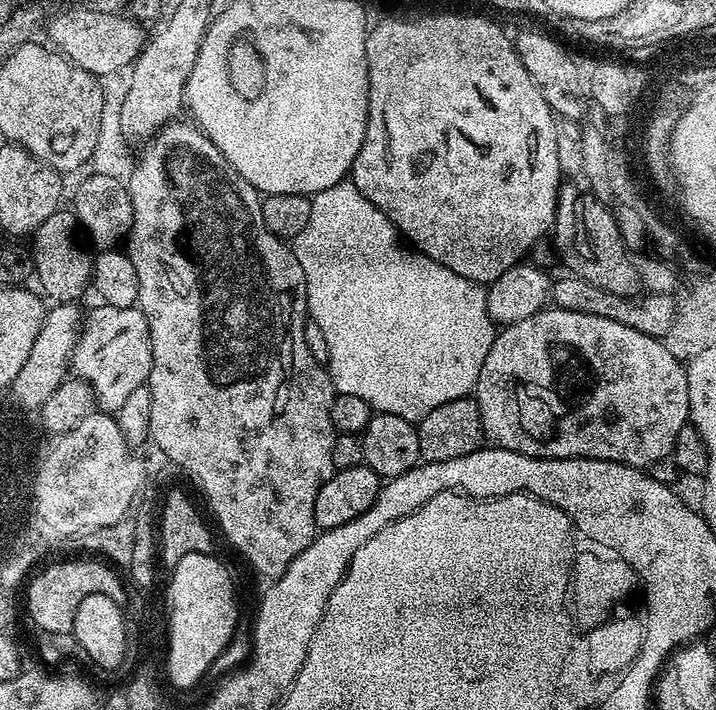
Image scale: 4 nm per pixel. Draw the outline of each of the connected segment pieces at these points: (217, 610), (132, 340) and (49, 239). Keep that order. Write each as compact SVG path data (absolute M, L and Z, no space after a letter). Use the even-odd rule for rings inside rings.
M190 553L186 554L178 562L178 571L176 571L176 584L168 584L170 590L170 598L172 605L176 608L176 616L172 616L172 656L170 657L170 670L172 672L172 680L176 680L176 684L192 684L196 680L196 676L205 679L208 675L208 667L218 658L218 654L222 654L222 650L232 640L232 634L236 631L236 622L238 613L236 613L236 592L232 589L232 576L228 573L228 568L220 560L215 560L215 555L206 553Z
M101 303L92 313L87 313L83 321L80 336L72 351L71 371L92 388L94 404L99 411L116 414L130 394L138 387L147 385L152 365L152 346L148 319L141 314L139 307L119 308Z
M61 210L50 214L50 218L46 218L46 222L42 222L42 226L38 226L38 230L30 237L32 260L36 264L34 276L37 281L40 279L39 291L49 301L76 302L84 291L89 291L93 257L90 252L88 256L87 250L80 245L76 230L78 232L75 213L72 210Z

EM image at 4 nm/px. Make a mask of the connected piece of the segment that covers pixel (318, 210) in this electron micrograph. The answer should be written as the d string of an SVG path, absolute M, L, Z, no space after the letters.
M341 182L317 192L311 197L311 201L310 222L306 222L302 234L298 234L296 239L291 241L290 247L298 258L298 266L302 266L302 274L306 274L308 316L312 322L318 324L323 336L326 337L329 351L326 367L337 392L354 394L362 398L362 402L369 404L373 413L398 414L398 418L406 418L413 422L426 418L426 414L442 406L442 402L454 402L471 397L476 391L478 374L482 374L482 362L486 362L486 354L490 354L490 346L496 341L498 331L486 306L487 291L473 280L462 278L462 274L446 270L446 266L434 262L434 258L417 252L415 248L405 243L390 222L390 218L386 218L386 214L378 210L378 206L374 206L374 202L370 202L370 198L366 198L366 194L358 191L351 182Z

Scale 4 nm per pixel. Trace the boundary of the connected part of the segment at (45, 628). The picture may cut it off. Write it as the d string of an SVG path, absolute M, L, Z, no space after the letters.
M90 558L80 559L84 560L60 560L57 564L45 563L27 581L28 616L37 624L37 629L40 632L49 632L50 634L71 632L74 626L74 614L78 614L78 606L88 592L96 594L97 590L108 590L109 593L112 593L114 601L122 599L121 593L114 594L114 586L102 588L103 569L106 567L103 561Z

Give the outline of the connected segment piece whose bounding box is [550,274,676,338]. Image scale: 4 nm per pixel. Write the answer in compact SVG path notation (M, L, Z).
M571 274L556 276L552 282L550 300L555 307L570 310L574 314L594 314L598 318L610 318L610 322L622 322L622 326L630 326L647 336L662 338L669 331L675 318L676 301L664 293L637 294L619 296L610 294L610 290L602 290L602 286L594 286L594 282L586 282L586 278L578 278Z

